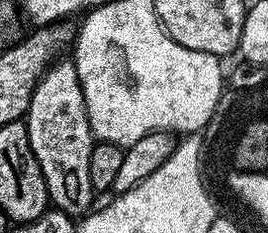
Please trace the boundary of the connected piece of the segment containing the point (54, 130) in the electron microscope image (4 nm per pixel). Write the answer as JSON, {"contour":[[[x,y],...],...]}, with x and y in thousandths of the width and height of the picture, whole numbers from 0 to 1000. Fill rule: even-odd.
{"contour":[[[231,266],[190,270],[160,313],[119,399],[90,524],[119,657],[134,657],[134,691],[149,691],[164,742],[190,876],[246,923],[306,931],[354,884],[358,824],[332,755],[332,691],[358,601],[328,519],[291,292],[272,266]]]}

